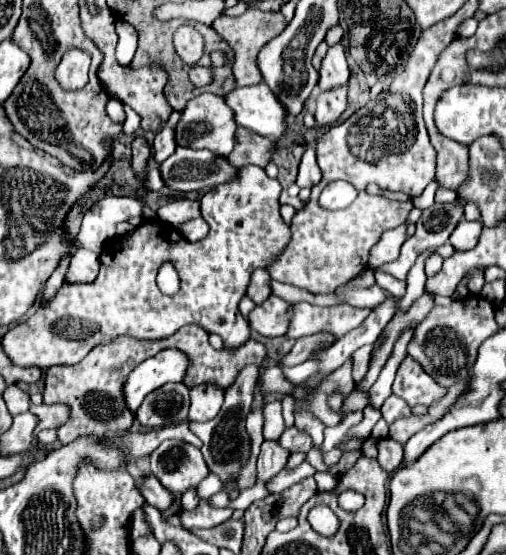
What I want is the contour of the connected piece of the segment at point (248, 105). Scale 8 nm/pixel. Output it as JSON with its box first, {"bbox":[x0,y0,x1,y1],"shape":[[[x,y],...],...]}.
{"bbox":[225,85,285,137],"shape":[[[265,85],[239,87],[229,91],[225,97],[227,105],[235,113],[235,123],[251,129],[259,135],[281,137],[285,131],[285,109]]]}

